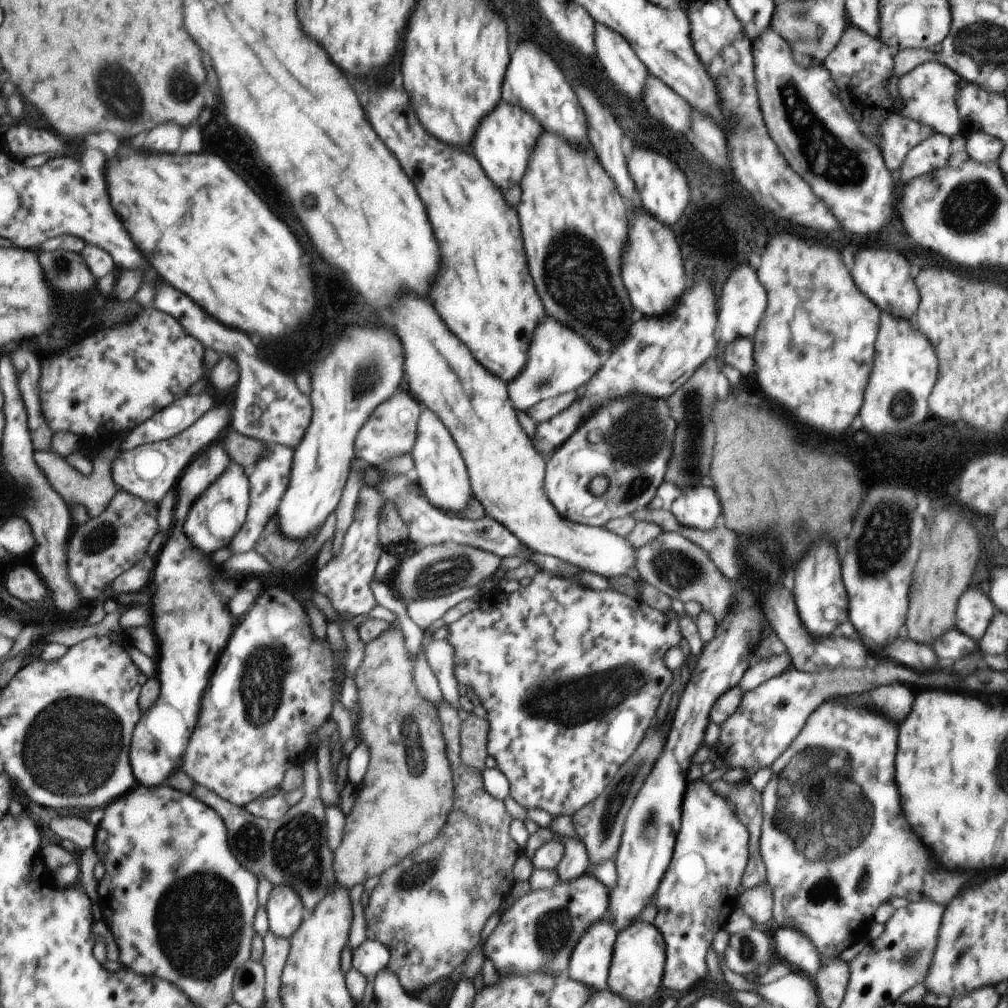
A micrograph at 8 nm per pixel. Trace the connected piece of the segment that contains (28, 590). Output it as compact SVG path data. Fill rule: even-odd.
M17 566L15 570L9 572L9 576L5 574L7 582L5 588L20 601L26 602L43 602L48 598L49 588L43 584L43 580L39 578L39 574L29 568L29 566Z

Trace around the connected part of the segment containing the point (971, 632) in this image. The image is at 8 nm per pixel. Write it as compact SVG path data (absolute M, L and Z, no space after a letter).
M967 588L958 598L954 610L954 626L977 642L984 635L994 612L994 604L981 590Z

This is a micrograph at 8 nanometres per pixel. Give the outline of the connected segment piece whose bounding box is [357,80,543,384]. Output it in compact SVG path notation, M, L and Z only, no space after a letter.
M357 80L357 84L369 96L365 102L365 116L373 120L373 128L381 132L381 140L397 152L397 160L401 160L405 172L413 176L413 184L417 184L425 208L429 208L429 224L433 224L433 232L437 232L437 240L441 240L441 270L437 270L433 286L429 288L429 300L437 304L437 312L445 316L445 324L473 348L473 356L508 384L523 368L529 336L543 318L541 300L527 272L515 208L505 204L501 190L483 174L473 154L435 140L419 126L411 104L405 100L407 94L403 88L369 86L365 80Z

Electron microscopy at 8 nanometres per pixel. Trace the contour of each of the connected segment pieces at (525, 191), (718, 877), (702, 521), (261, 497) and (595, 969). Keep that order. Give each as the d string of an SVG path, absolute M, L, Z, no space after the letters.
M547 130L541 132L541 140L536 141L533 156L528 156L529 172L519 184L521 200L517 204L517 208L521 208L525 252L529 252L529 272L533 272L533 280L537 280L537 292L541 292L541 300L545 300L545 312L581 332L582 337L589 336L589 344L593 338L593 344L597 344L595 350L609 352L625 336L631 316L631 304L619 278L619 252L627 238L629 210L617 192L617 184L585 148L577 148Z
M699 778L688 784L679 834L672 850L672 862L664 872L654 896L656 915L652 924L665 942L665 972L661 976L661 986L665 992L671 990L671 995L686 994L705 976L705 957L711 949L713 935L723 927L728 915L737 907L739 895L735 890L747 864L748 839L748 829L738 819L735 806L727 798L715 793L709 784Z
M705 486L683 487L669 510L679 523L699 530L713 528L715 518L721 512L715 492Z
M267 446L267 452L263 454L263 458L257 462L255 472L251 474L251 488L253 488L253 504L248 510L248 519L245 524L240 528L241 532L233 538L234 554L241 554L241 552L249 552L255 548L258 543L263 530L269 524L269 521L275 516L275 512L281 506L281 500L289 488L289 480L291 480L291 468L293 468L293 448L289 446Z
M606 913L597 922L591 923L588 929L584 930L584 934L580 936L575 948L572 950L567 972L565 972L568 977L584 984L584 986L588 986L592 993L607 989L608 968L616 936L616 928Z

